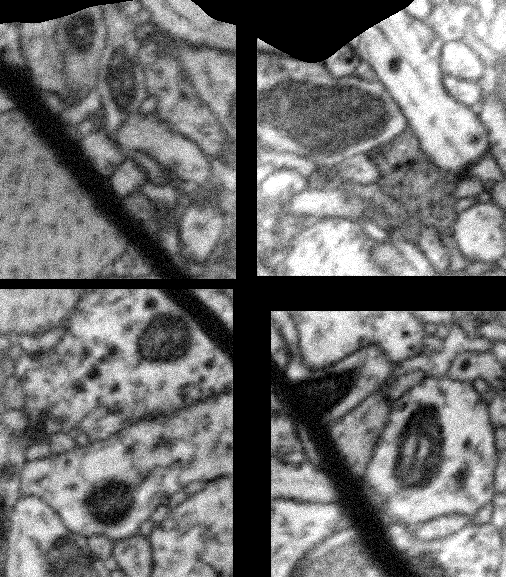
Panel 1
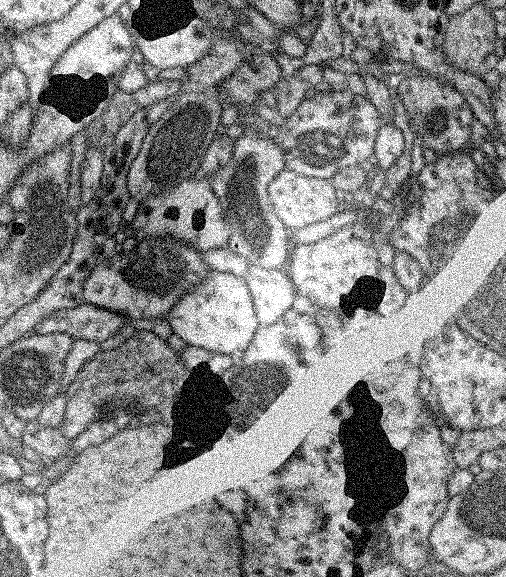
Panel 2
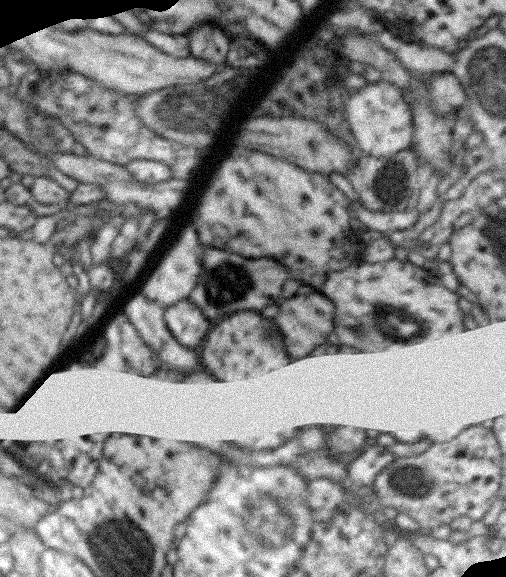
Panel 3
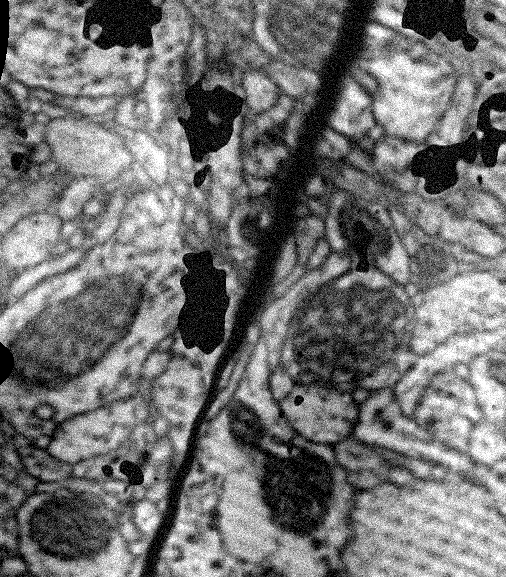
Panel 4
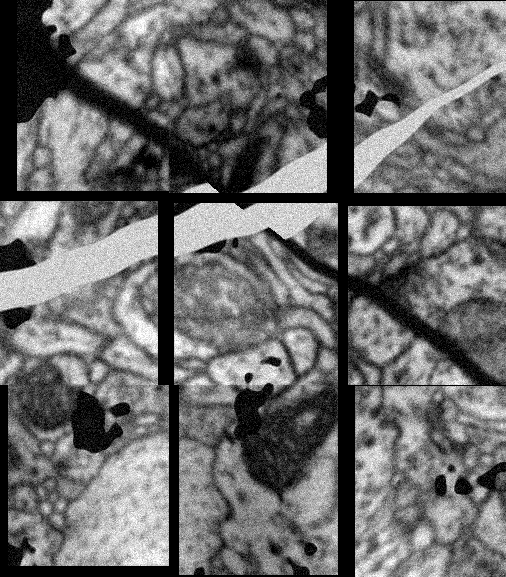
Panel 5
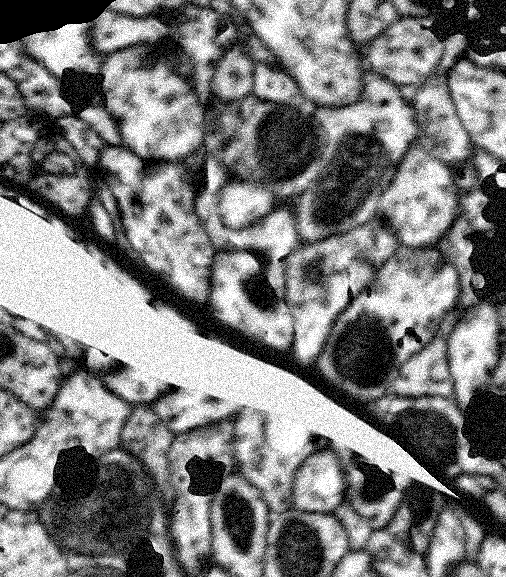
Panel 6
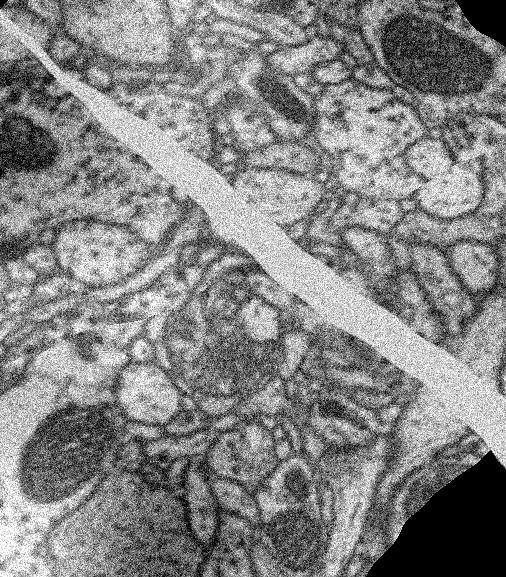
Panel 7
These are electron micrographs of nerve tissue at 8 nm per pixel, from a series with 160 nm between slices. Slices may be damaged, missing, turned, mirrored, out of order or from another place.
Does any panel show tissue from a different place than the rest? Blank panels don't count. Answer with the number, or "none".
6

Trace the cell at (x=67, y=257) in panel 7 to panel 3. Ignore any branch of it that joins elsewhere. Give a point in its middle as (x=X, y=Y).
(x=245, y=351)

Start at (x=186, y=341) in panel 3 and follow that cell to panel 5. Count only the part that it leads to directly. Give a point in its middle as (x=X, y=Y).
(x=302, y=344)

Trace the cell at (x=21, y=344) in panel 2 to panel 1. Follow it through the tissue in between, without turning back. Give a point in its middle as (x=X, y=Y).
(x=178, y=156)

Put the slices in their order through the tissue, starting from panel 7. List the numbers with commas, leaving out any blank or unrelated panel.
7, 4, 5, 2, 1, 3

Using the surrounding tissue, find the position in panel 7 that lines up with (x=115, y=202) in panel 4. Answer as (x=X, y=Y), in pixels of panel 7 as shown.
(x=115, y=60)

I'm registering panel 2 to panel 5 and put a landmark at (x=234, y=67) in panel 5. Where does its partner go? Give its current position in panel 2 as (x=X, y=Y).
(x=261, y=53)

